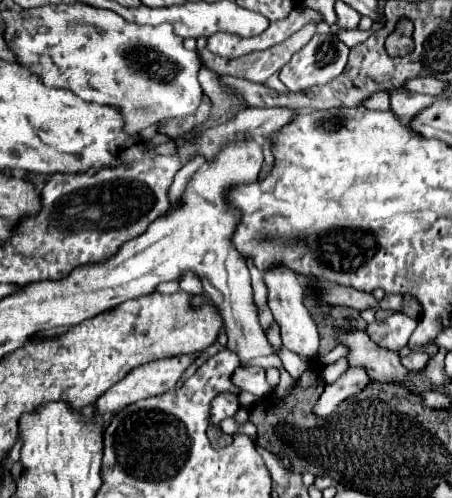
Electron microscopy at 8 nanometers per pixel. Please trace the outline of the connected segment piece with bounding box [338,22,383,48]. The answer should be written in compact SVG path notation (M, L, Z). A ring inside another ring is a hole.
M375 22L371 29L367 32L352 32L352 30L338 30L338 38L348 46L348 48L352 48L352 46L356 46L356 44L360 44L360 42L364 42L364 40L368 39L376 30L379 30L383 27L383 24L380 22Z

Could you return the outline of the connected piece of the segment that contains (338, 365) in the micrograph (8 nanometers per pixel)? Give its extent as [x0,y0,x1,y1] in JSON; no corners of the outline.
[321,357,348,385]

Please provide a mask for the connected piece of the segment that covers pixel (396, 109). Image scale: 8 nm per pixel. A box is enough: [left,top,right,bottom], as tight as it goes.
[388,90,436,124]

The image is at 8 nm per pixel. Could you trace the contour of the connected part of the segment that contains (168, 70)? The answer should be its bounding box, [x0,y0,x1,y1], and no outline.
[2,4,204,134]

